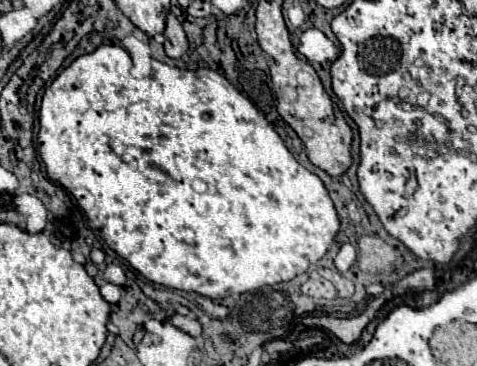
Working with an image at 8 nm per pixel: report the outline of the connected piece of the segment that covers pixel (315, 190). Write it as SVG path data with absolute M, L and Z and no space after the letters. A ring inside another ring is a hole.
M112 44L100 46L92 54L76 58L56 76L50 88L46 88L40 106L40 132L36 140L48 178L62 184L76 198L88 218L88 224L100 232L104 242L118 256L122 256L140 274L160 286L196 292L212 300L224 300L230 294L242 294L258 290L262 286L288 282L304 274L310 264L316 264L330 250L340 226L334 204L322 180L300 166L300 162L288 152L284 140L272 128L265 114L247 96L242 96L222 74L208 68L180 70L152 60L152 74L138 80L130 74L130 54L124 48Z

